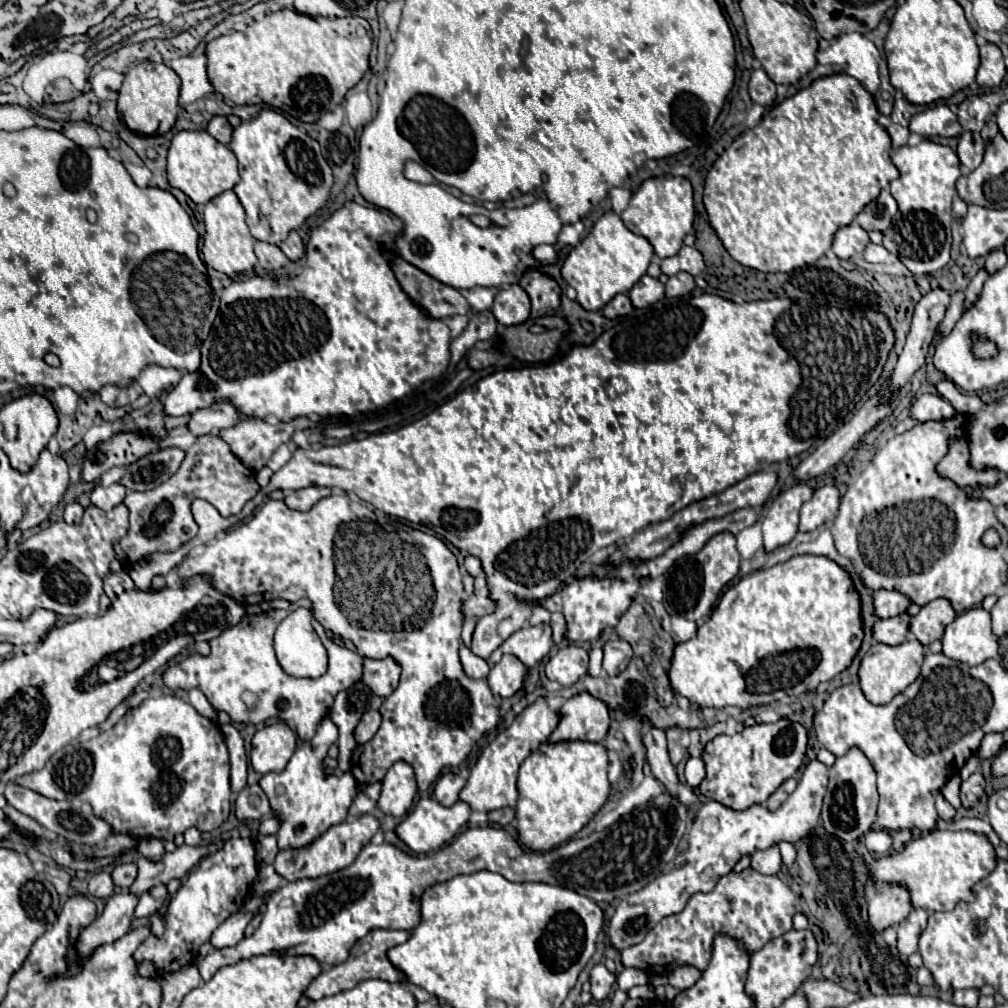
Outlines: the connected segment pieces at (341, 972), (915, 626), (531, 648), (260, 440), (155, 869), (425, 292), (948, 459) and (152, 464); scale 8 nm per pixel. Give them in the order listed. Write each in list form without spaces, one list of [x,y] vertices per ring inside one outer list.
[[[373,929],[373,931],[369,931],[369,935],[365,935],[363,939],[359,939],[353,945],[353,949],[351,949],[351,953],[349,953],[349,957],[347,957],[345,963],[339,963],[333,969],[323,969],[311,981],[311,985],[305,991],[305,997],[307,999],[329,997],[329,995],[335,995],[335,993],[353,989],[363,979],[383,979],[383,981],[389,981],[389,983],[401,981],[403,975],[389,963],[387,949],[391,949],[391,947],[395,947],[399,943],[405,943],[405,939],[409,939],[409,933],[407,931],[389,931],[389,929]]]
[[[935,599],[921,607],[921,611],[911,619],[909,633],[927,647],[929,643],[943,637],[945,627],[955,619],[955,611],[947,599]]]
[[[541,623],[537,627],[523,627],[505,639],[493,655],[487,659],[489,665],[495,665],[503,655],[515,655],[525,667],[535,667],[551,649],[551,627]]]
[[[247,417],[237,425],[223,429],[219,437],[229,443],[231,451],[241,459],[241,463],[245,463],[245,467],[249,467],[251,471],[259,471],[281,443],[291,440],[295,431],[316,426],[317,423],[306,417],[273,425],[263,419]]]
[[[183,843],[181,847],[175,849],[175,853],[163,853],[163,857],[159,861],[149,861],[145,857],[137,857],[139,875],[137,875],[137,881],[129,887],[129,893],[141,897],[145,891],[149,891],[155,885],[165,885],[171,879],[181,879],[207,853],[215,853],[217,849],[221,849],[221,845],[189,847]]]
[[[401,257],[395,259],[393,271],[403,291],[413,301],[417,301],[431,317],[445,319],[451,315],[467,315],[471,311],[469,301],[457,289],[443,285],[441,281],[429,277],[425,271],[403,261]]]
[[[963,437],[949,441],[947,455],[937,463],[937,473],[951,479],[961,489],[971,489],[975,485],[995,485],[999,473],[993,469],[975,471],[969,467],[969,449]]]
[[[177,447],[163,449],[157,453],[149,453],[141,457],[137,463],[127,467],[127,473],[121,477],[121,485],[129,491],[147,491],[163,481],[167,481],[181,465],[185,453]]]

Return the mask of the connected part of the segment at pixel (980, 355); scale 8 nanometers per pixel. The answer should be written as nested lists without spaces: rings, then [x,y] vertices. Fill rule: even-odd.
[[[973,335],[971,351],[977,359],[993,359],[993,355],[997,355],[997,345],[989,343],[989,339],[977,339],[977,335]]]

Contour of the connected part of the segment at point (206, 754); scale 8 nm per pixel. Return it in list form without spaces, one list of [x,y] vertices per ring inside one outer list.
[[[175,695],[145,699],[141,707],[131,709],[111,731],[103,731],[99,737],[91,739],[89,745],[79,743],[63,747],[41,771],[23,775],[15,783],[49,799],[77,797],[87,801],[91,803],[95,815],[105,819],[115,833],[129,833],[137,839],[173,839],[189,827],[197,827],[199,831],[215,831],[229,817],[231,809],[229,753],[221,729],[197,713],[191,703]]]

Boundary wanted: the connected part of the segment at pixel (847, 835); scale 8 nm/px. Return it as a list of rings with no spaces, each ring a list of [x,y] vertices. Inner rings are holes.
[[[851,747],[843,757],[839,757],[829,769],[829,787],[823,801],[823,825],[825,831],[837,839],[853,841],[863,837],[871,827],[873,819],[877,819],[877,785],[873,763],[865,759],[865,753],[859,747]]]

